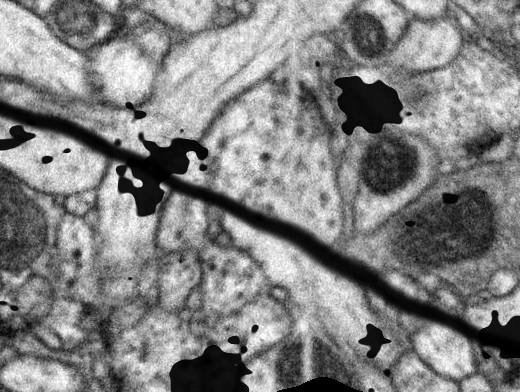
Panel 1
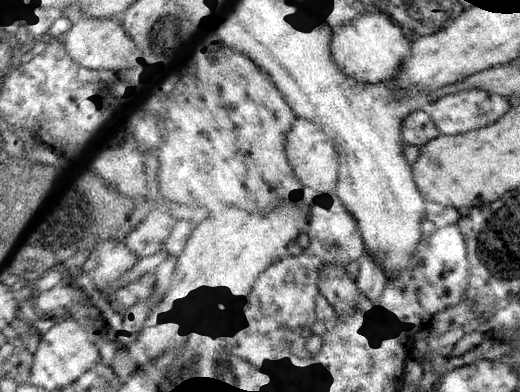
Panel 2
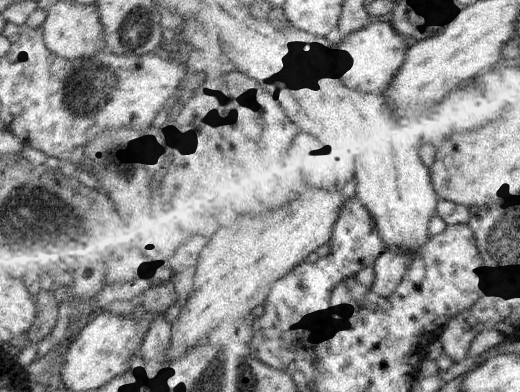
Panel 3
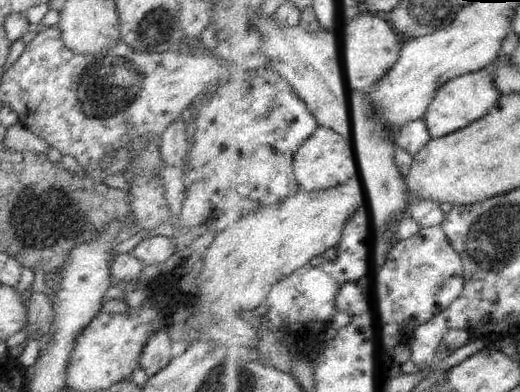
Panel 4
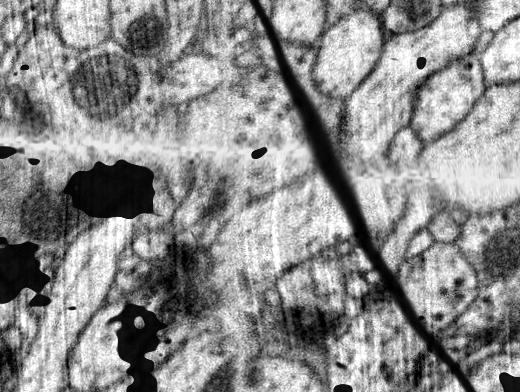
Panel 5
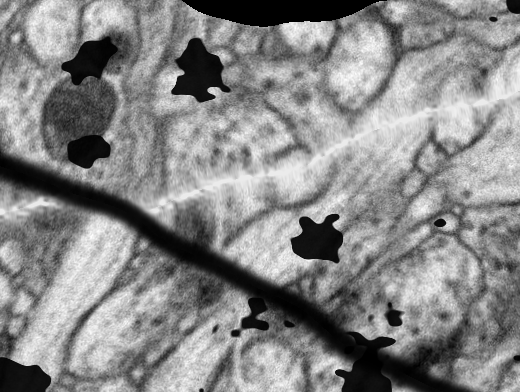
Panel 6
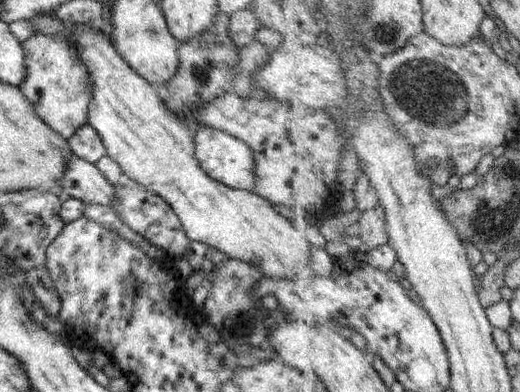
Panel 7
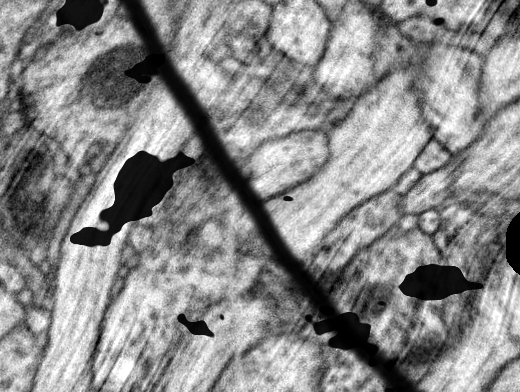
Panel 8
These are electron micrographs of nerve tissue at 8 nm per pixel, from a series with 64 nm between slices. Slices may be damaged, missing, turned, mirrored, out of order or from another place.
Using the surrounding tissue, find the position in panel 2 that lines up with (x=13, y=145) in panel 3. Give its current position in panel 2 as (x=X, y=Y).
(x=39, y=152)

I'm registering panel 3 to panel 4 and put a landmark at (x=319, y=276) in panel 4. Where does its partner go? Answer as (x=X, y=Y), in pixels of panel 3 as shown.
(x=314, y=273)

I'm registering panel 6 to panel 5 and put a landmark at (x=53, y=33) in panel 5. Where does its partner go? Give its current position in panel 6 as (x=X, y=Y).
(x=26, y=52)

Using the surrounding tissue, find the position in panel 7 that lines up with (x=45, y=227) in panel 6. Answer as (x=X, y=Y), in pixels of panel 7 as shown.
(x=488, y=243)

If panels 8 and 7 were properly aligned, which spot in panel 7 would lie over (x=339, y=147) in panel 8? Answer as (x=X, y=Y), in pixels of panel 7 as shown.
(x=185, y=145)

